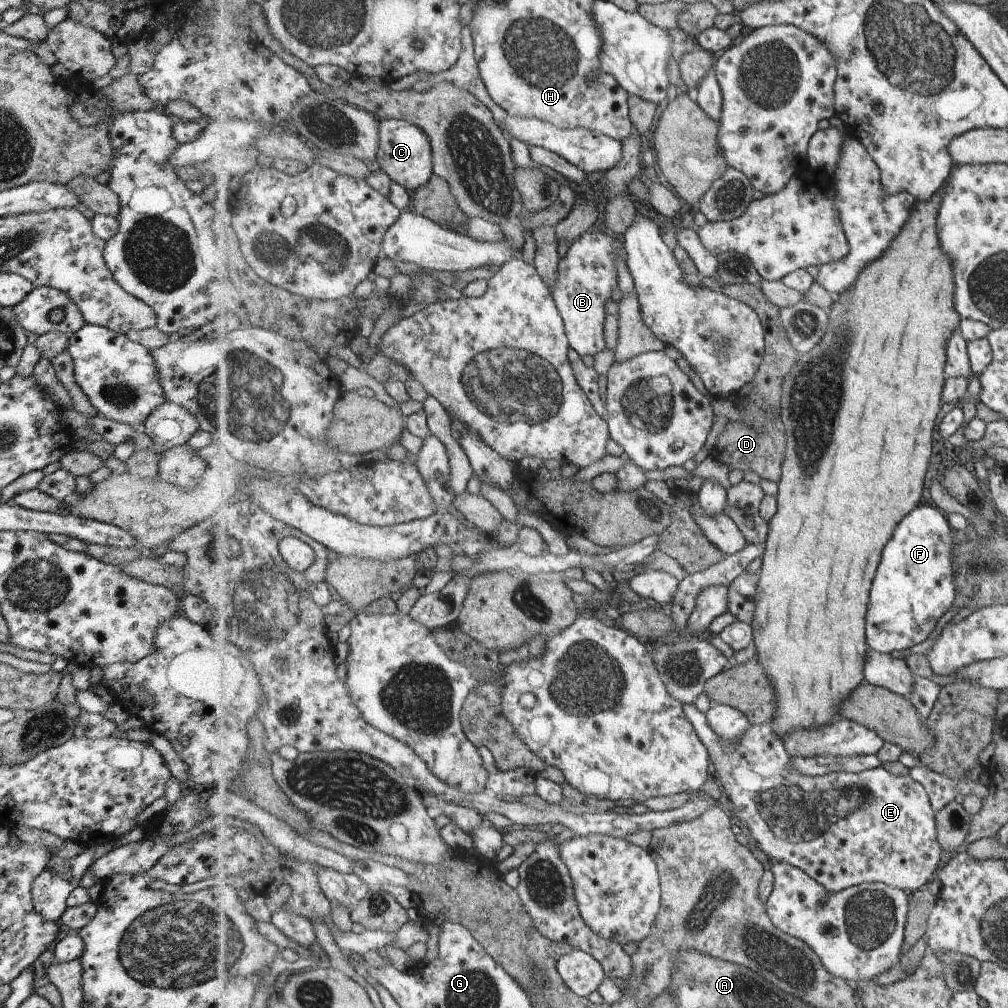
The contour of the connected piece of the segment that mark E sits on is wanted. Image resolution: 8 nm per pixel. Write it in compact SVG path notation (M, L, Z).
M693 703L684 705L685 716L689 718L689 722L696 727L697 733L700 735L701 740L705 742L705 745L711 752L711 759L716 766L716 778L721 788L730 799L732 806L735 808L736 816L738 819L749 828L750 834L754 837L759 847L766 853L771 862L787 862L792 866L801 868L804 872L807 872L809 876L815 878L817 882L823 884L827 888L828 892L837 893L846 890L847 888L858 886L863 883L875 883L881 882L889 884L894 888L905 890L909 893L913 893L921 888L926 887L931 876L938 873L937 866L939 866L939 860L941 860L941 851L943 848L938 840L936 811L933 809L928 791L921 785L921 782L917 782L915 778L910 775L897 776L887 772L885 768L875 768L874 770L865 770L859 773L845 773L844 771L830 773L827 775L820 775L817 777L805 776L797 772L797 768L793 768L793 762L791 762L792 756L788 754L786 747L784 746L784 740L781 740L771 723L767 722L761 725L752 725L750 730L745 732L745 736L739 740L739 742L729 742L729 740L721 740L715 732L713 732L711 726L708 724L706 714L699 712Z

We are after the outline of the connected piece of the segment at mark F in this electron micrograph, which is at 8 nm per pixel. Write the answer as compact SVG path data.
M921 504L897 526L897 534L885 548L870 592L866 617L870 649L891 654L925 642L937 628L935 622L955 606L958 590L953 548L958 536L943 511L927 504Z

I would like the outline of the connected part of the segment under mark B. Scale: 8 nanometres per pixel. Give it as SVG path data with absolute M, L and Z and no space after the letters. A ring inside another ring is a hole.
M591 230L579 240L575 241L568 249L568 253L560 258L559 278L552 290L552 296L556 300L556 306L560 314L564 316L567 338L572 348L582 357L585 355L595 356L607 348L605 342L605 320L607 320L607 302L613 298L613 292L617 290L617 258L621 254L622 243L611 234Z

